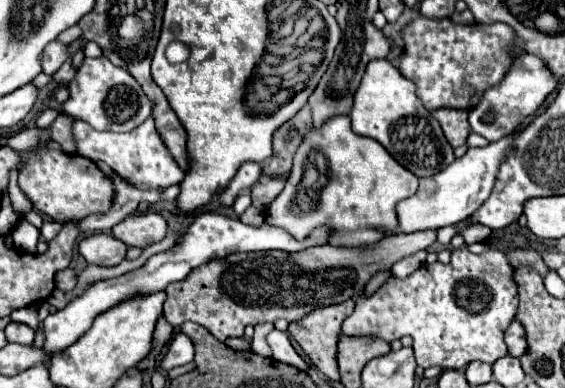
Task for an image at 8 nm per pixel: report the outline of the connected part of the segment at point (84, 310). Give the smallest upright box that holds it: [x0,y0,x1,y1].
[44,212,328,350]

